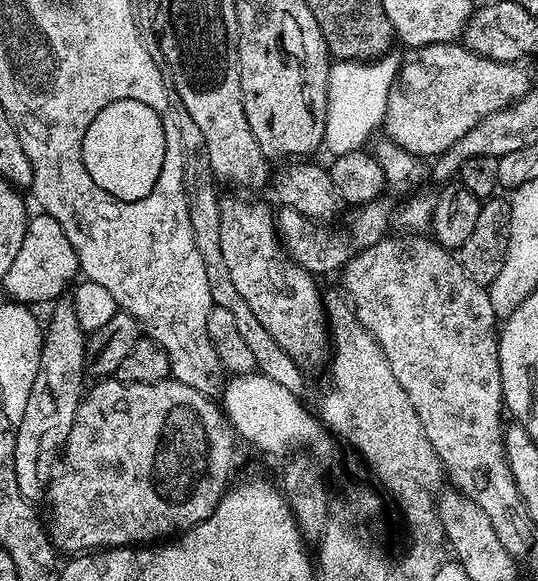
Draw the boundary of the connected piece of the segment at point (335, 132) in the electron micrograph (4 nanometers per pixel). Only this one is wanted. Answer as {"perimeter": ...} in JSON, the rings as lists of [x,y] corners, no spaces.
{"perimeter":[[[385,53],[379,59],[371,61],[336,61],[330,67],[330,94],[328,96],[328,125],[324,134],[324,147],[332,150],[333,156],[361,150],[368,137],[383,124],[390,89],[400,70],[401,56]]]}

